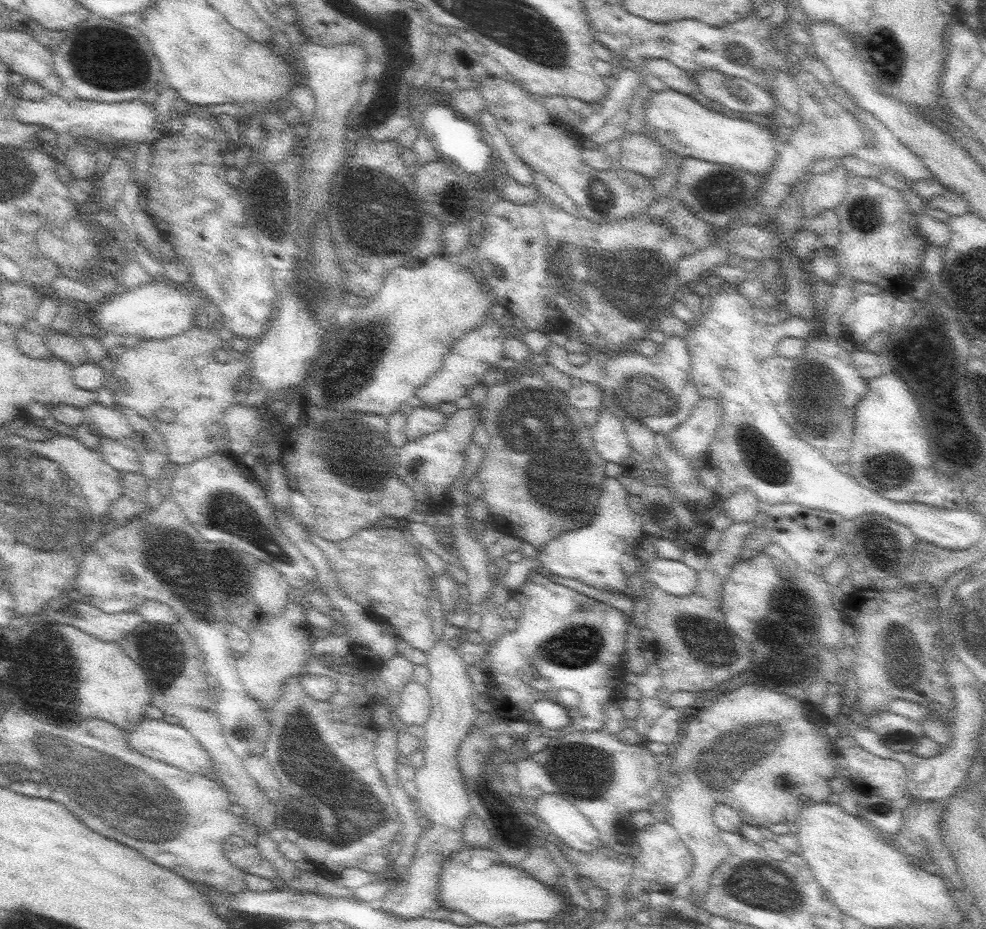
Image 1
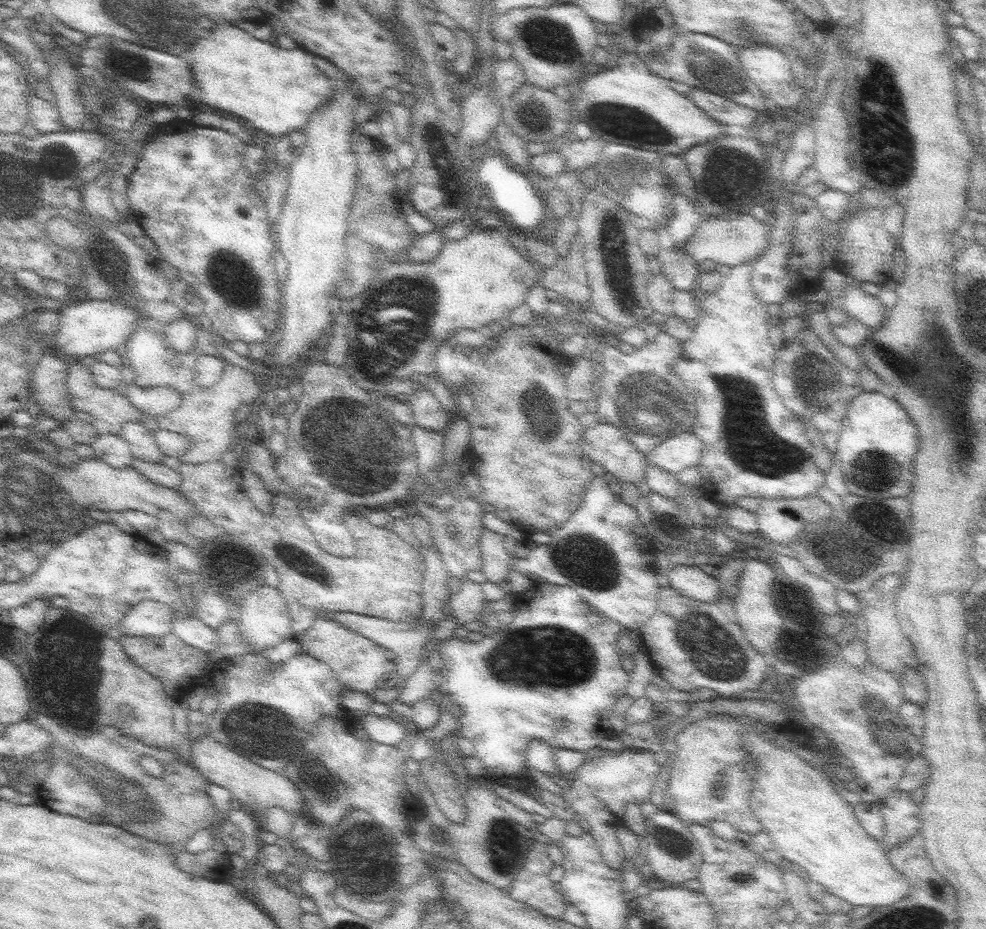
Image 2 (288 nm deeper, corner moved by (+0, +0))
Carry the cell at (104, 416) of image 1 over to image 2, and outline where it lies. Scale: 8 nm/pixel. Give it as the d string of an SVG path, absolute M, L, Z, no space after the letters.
M127 422L123 424L121 436L127 440L133 458L143 460L147 464L161 464L161 460L165 458L163 452L159 450L159 444L155 440L153 430L143 428L139 422Z

